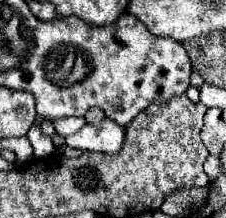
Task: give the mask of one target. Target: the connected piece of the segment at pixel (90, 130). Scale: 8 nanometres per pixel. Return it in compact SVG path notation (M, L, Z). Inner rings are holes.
M109 118L99 124L85 124L77 134L65 138L65 144L79 150L95 150L105 154L115 154L125 142L125 128Z

